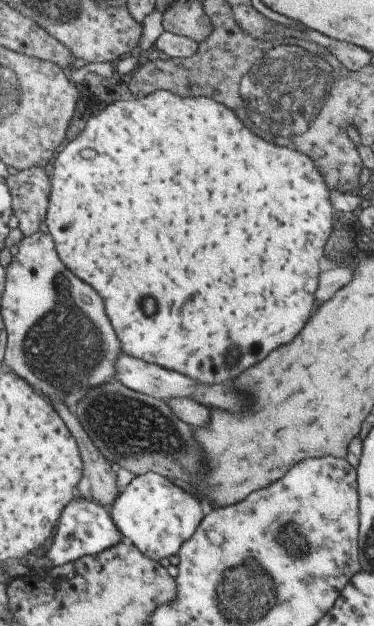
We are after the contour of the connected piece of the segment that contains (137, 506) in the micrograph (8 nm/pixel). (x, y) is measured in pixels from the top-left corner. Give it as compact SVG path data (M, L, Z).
M148 472L143 475L135 475L131 482L124 488L118 498L114 500L114 504L108 508L116 528L120 530L120 534L125 537L130 543L152 560L160 562L162 558L169 558L174 554L180 552L182 544L186 540L190 540L200 522L202 522L203 515L206 512L206 504L200 500L196 500L192 494L186 492L181 487L175 485L170 479L156 474L156 472Z

